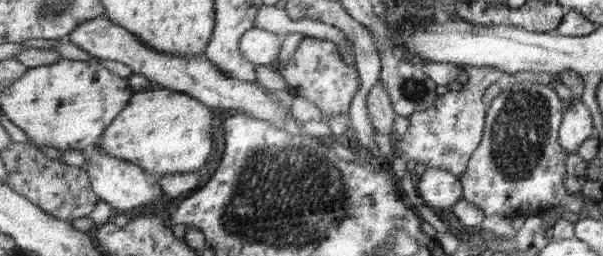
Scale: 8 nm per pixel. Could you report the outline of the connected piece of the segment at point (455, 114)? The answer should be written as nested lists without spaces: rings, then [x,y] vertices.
[[[464,67],[469,74],[467,83],[457,91],[448,90],[439,96],[434,107],[416,111],[408,117],[408,131],[394,138],[393,146],[403,159],[412,159],[415,163],[423,163],[427,168],[438,168],[450,171],[454,175],[462,175],[469,166],[474,152],[481,146],[487,124],[484,91],[500,82],[505,73],[496,67]]]

